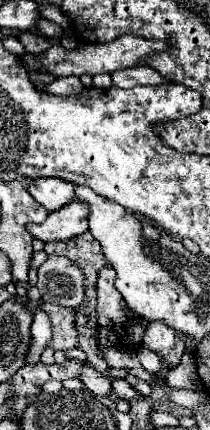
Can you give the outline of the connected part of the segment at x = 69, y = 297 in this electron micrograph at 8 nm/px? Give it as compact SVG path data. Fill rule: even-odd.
M48 256L48 260L38 268L38 290L44 300L76 308L84 300L82 272L68 258Z

